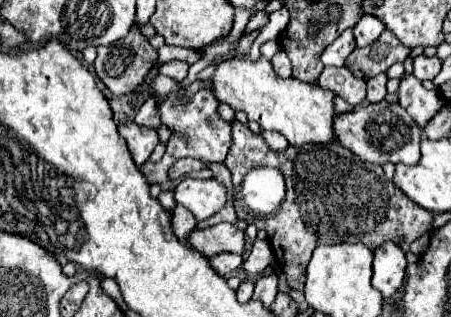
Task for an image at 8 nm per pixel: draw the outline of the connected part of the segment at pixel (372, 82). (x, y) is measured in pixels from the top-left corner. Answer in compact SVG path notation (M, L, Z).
M378 74L368 80L368 100L370 102L380 102L386 96L386 74Z

